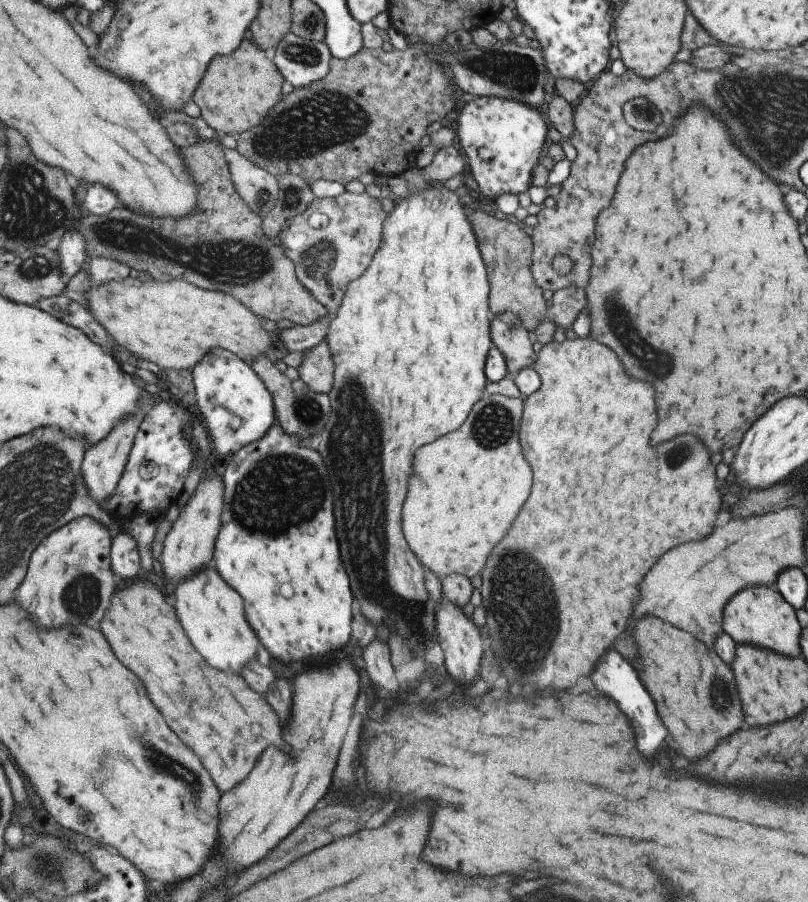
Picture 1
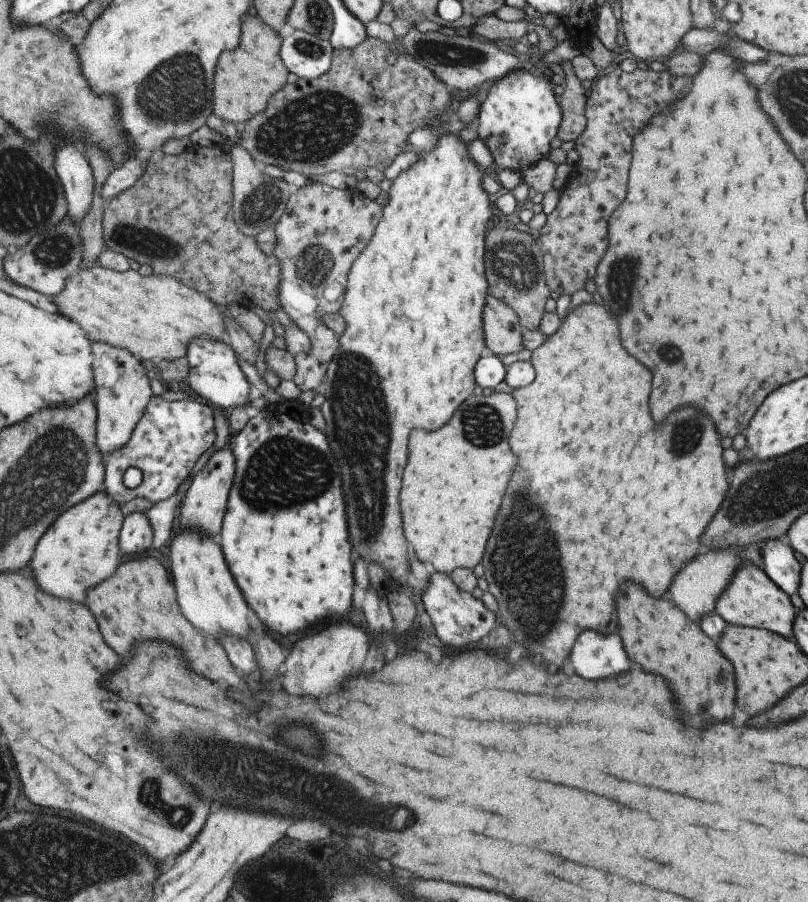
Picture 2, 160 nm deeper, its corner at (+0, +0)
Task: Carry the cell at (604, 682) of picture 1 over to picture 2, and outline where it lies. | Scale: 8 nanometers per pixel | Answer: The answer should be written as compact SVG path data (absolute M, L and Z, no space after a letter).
M583 630L577 636L571 648L569 662L577 676L587 680L615 676L629 668L617 634L603 636L595 630Z

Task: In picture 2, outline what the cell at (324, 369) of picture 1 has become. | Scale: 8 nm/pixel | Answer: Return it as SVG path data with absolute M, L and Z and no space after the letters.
M315 182L315 184L307 184L303 188L295 189L287 200L285 212L277 220L275 228L275 244L274 256L280 261L282 270L281 284L278 288L279 310L289 316L291 322L297 324L299 330L305 332L305 336L309 338L309 350L305 353L299 353L294 358L295 373L293 374L293 384L301 392L321 392L321 380L325 378L327 364L329 364L333 354L337 349L337 336L331 330L328 330L321 324L321 316L323 314L338 313L342 302L340 295L337 300L325 300L323 294L329 288L333 288L333 292L339 288L346 288L346 277L353 264L355 258L363 252L363 248L367 246L367 242L373 236L373 232L381 218L381 208L375 204L373 200L369 200L358 190L344 188L336 190L325 184Z

